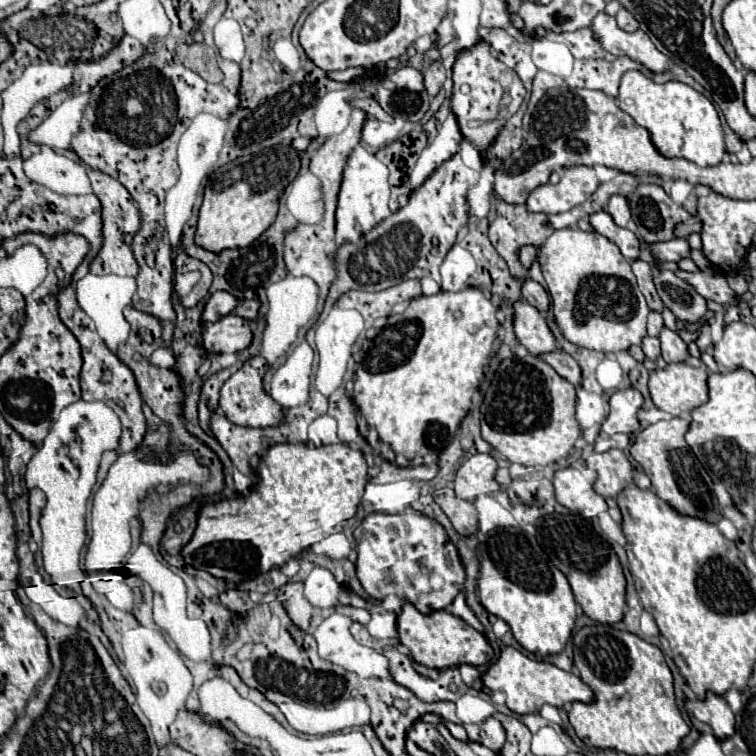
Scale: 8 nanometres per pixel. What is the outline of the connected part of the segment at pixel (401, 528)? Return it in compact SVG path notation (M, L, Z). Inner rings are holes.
M407 511L401 515L387 515L387 513L371 513L363 519L363 523L355 529L355 541L357 541L357 577L367 591L369 597L383 601L387 595L397 595L403 601L415 605L421 613L429 615L433 611L447 609L453 599L463 591L465 583L465 567L461 563L457 547L451 543L447 537L445 529L431 517L419 513L419 511ZM431 575L441 575L443 577L443 587L433 589L429 579Z

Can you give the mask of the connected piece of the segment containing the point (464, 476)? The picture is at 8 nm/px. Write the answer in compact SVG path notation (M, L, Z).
M473 455L467 459L455 477L455 493L459 499L475 501L481 493L493 493L499 491L499 483L495 481L497 463L491 455Z

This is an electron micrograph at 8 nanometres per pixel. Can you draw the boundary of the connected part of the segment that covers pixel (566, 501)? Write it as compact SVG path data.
M577 467L559 469L553 477L555 497L563 507L583 515L585 519L597 517L601 511L607 511L607 503L593 491L593 481L595 471L587 467L583 467L583 471Z

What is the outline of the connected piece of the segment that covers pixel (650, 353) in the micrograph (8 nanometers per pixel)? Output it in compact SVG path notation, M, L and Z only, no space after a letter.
M645 337L645 339L643 339L643 353L647 355L647 359L657 361L657 357L661 355L659 339L657 339L657 337Z

